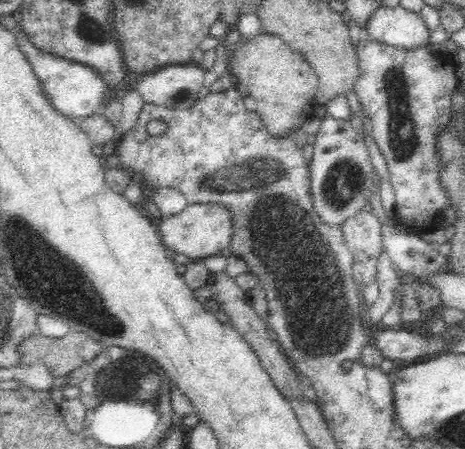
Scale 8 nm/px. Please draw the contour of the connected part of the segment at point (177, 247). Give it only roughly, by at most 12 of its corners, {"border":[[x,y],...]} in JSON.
{"border":[[220,203],[188,204],[156,227],[164,247],[195,261],[229,247]]}

